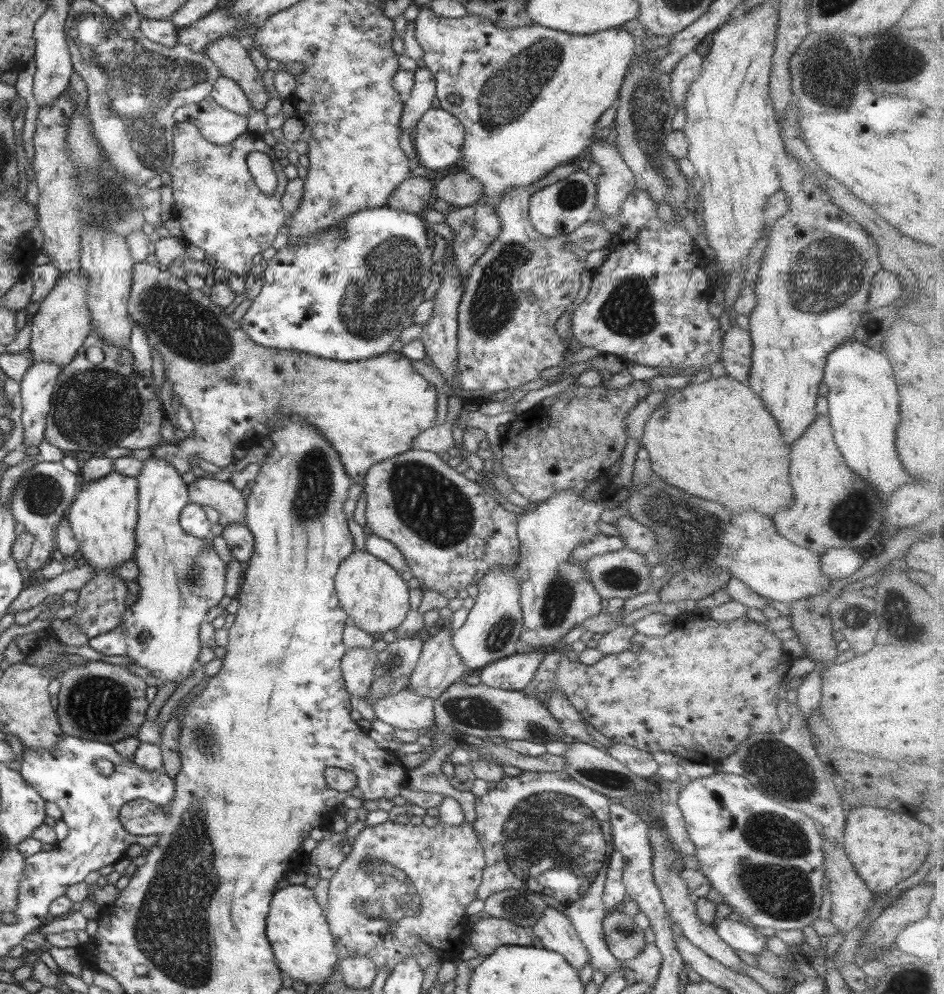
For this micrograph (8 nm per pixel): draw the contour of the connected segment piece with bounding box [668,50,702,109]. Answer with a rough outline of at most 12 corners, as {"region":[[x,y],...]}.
{"region":[[688,52],[668,74],[677,108],[700,71],[702,57]]}

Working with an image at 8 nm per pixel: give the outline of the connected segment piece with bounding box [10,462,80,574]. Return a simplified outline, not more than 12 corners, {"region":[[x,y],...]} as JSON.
{"region":[[37,462],[10,498],[34,536],[30,574],[51,560],[54,526],[76,497],[78,473]]}

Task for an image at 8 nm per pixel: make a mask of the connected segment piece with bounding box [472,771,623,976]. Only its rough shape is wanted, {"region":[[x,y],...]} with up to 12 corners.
{"region":[[523,771],[475,798],[477,900],[538,893],[593,970],[612,800]]}

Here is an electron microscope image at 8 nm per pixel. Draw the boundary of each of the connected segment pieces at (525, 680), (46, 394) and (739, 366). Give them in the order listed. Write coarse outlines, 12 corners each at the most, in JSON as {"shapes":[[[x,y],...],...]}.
{"shapes":[[[521,650],[487,664],[480,684],[523,691],[544,654]],[[32,362],[21,383],[22,446],[44,438],[61,367]],[[732,324],[722,333],[720,362],[727,376],[745,383],[752,342]]]}

